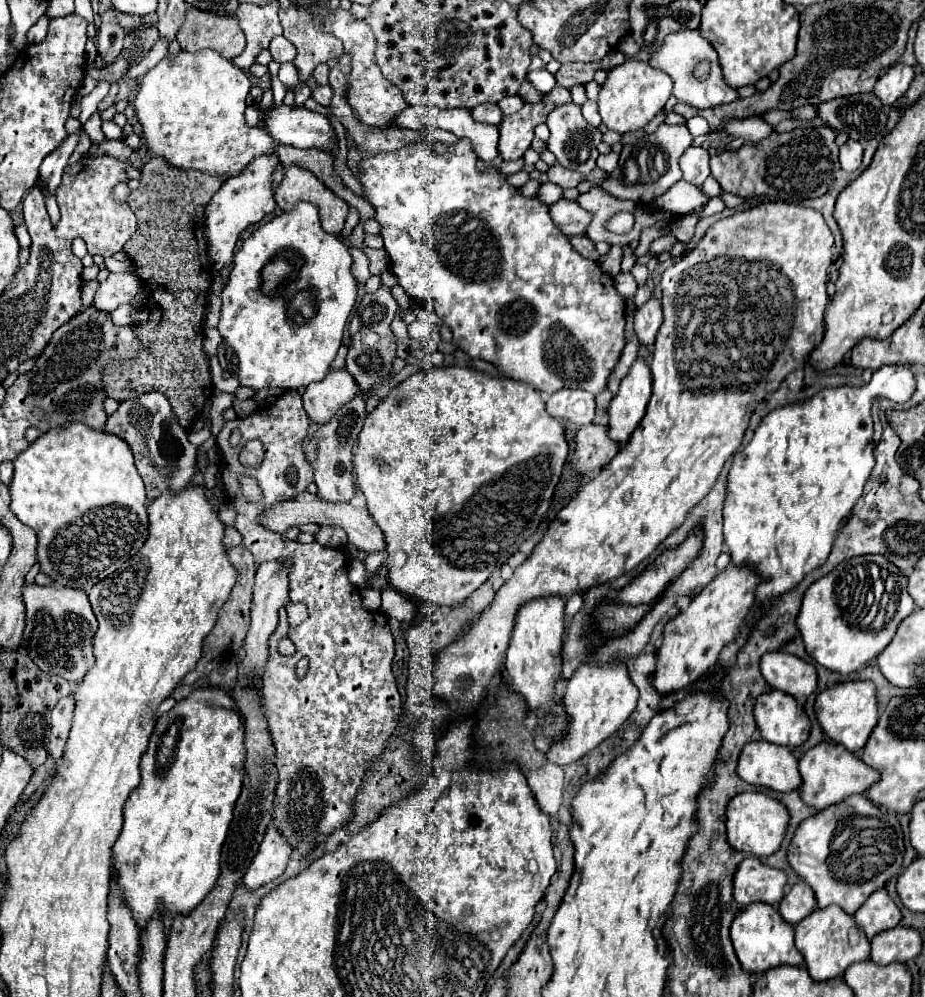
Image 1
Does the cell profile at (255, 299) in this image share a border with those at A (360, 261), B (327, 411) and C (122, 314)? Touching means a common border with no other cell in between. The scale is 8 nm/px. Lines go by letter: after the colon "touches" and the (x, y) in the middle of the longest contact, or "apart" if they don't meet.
A: touches (351, 266)
B: touches (316, 381)
C: apart

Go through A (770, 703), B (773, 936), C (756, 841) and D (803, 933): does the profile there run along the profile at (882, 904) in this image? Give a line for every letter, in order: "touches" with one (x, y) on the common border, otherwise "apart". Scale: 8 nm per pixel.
A: apart
B: apart
C: apart
D: touches (861, 928)

